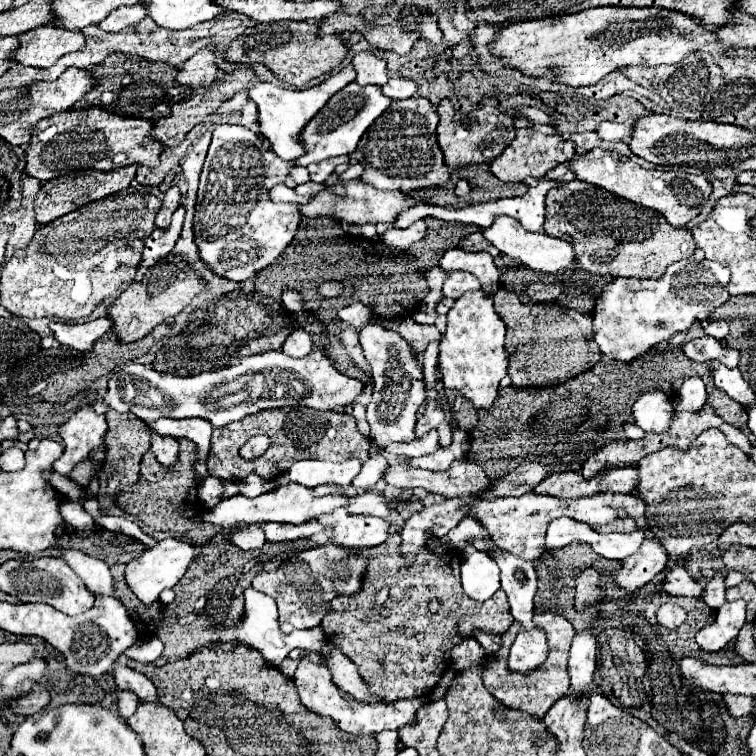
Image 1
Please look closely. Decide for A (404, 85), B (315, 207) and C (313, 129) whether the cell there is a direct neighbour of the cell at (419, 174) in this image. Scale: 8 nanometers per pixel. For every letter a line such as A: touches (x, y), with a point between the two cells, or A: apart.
A: touches (405, 98)
B: touches (383, 188)
C: touches (370, 125)

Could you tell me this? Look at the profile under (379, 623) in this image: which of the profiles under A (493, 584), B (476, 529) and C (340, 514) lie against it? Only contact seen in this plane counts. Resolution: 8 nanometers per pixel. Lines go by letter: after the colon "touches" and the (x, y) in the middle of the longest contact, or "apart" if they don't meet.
A: touches (463, 589)
B: touches (455, 548)
C: touches (376, 544)

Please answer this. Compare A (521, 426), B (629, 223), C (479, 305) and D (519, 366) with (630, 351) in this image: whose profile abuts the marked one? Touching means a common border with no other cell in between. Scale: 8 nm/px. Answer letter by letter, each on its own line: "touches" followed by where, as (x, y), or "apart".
A: touches (627, 361)
B: touches (653, 278)
C: apart
D: touches (593, 337)

